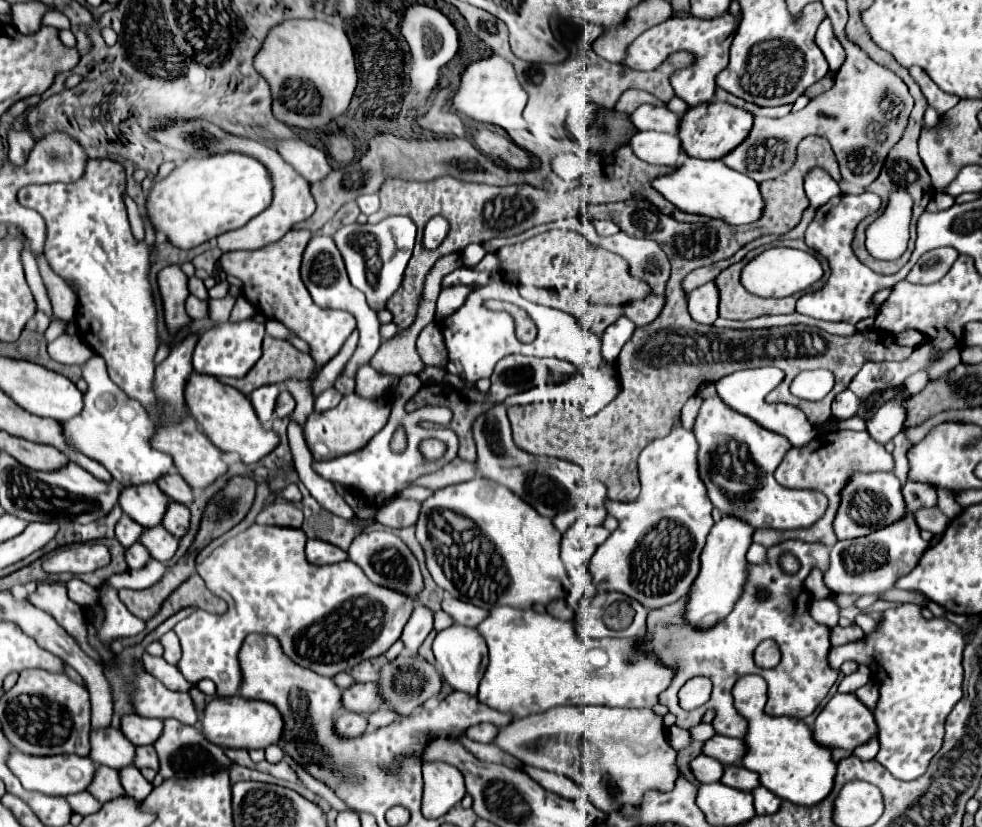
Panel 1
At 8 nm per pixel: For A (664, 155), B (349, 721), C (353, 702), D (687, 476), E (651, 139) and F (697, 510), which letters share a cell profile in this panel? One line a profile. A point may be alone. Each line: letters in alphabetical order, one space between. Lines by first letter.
A E
B
C
D F

